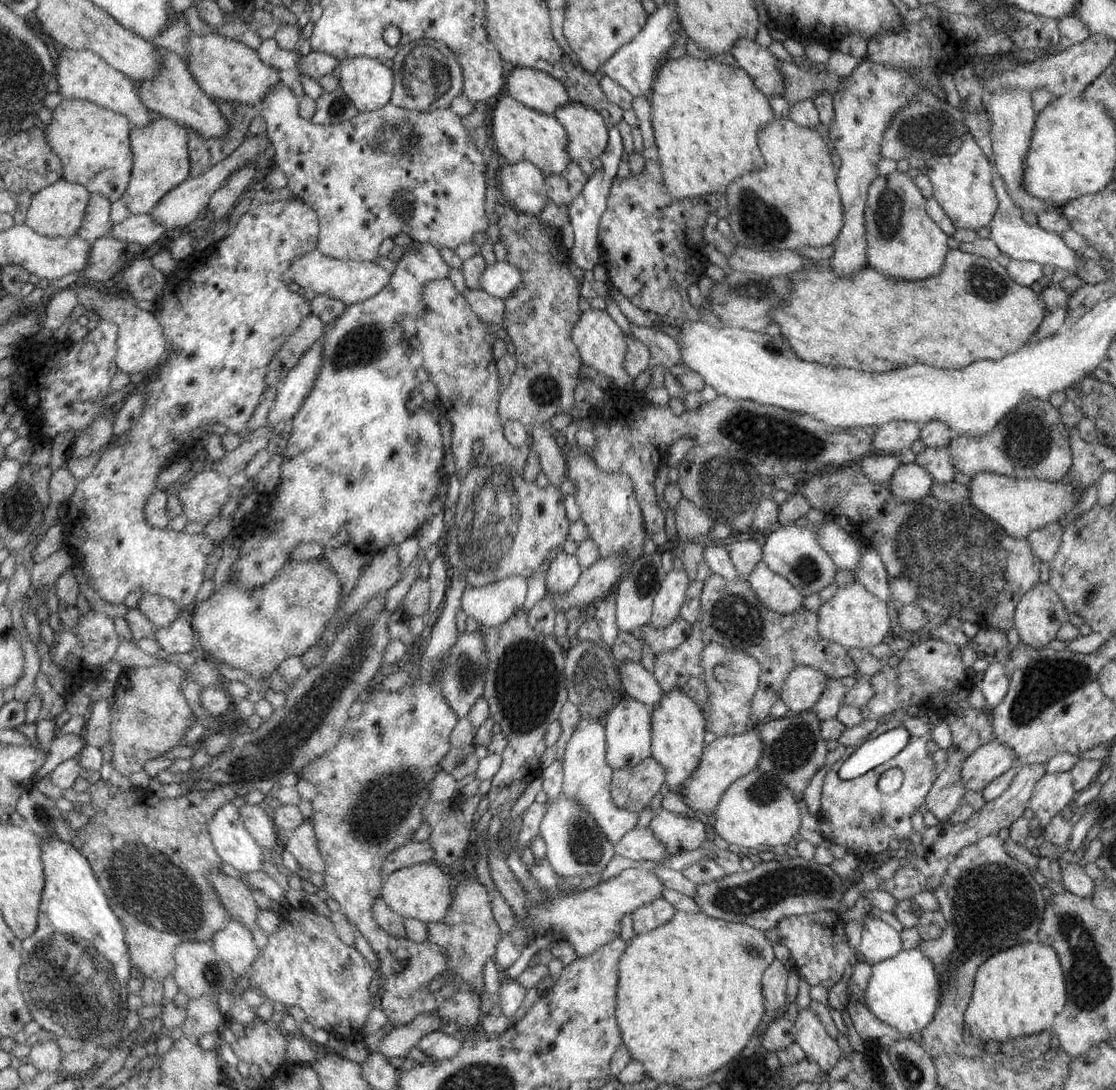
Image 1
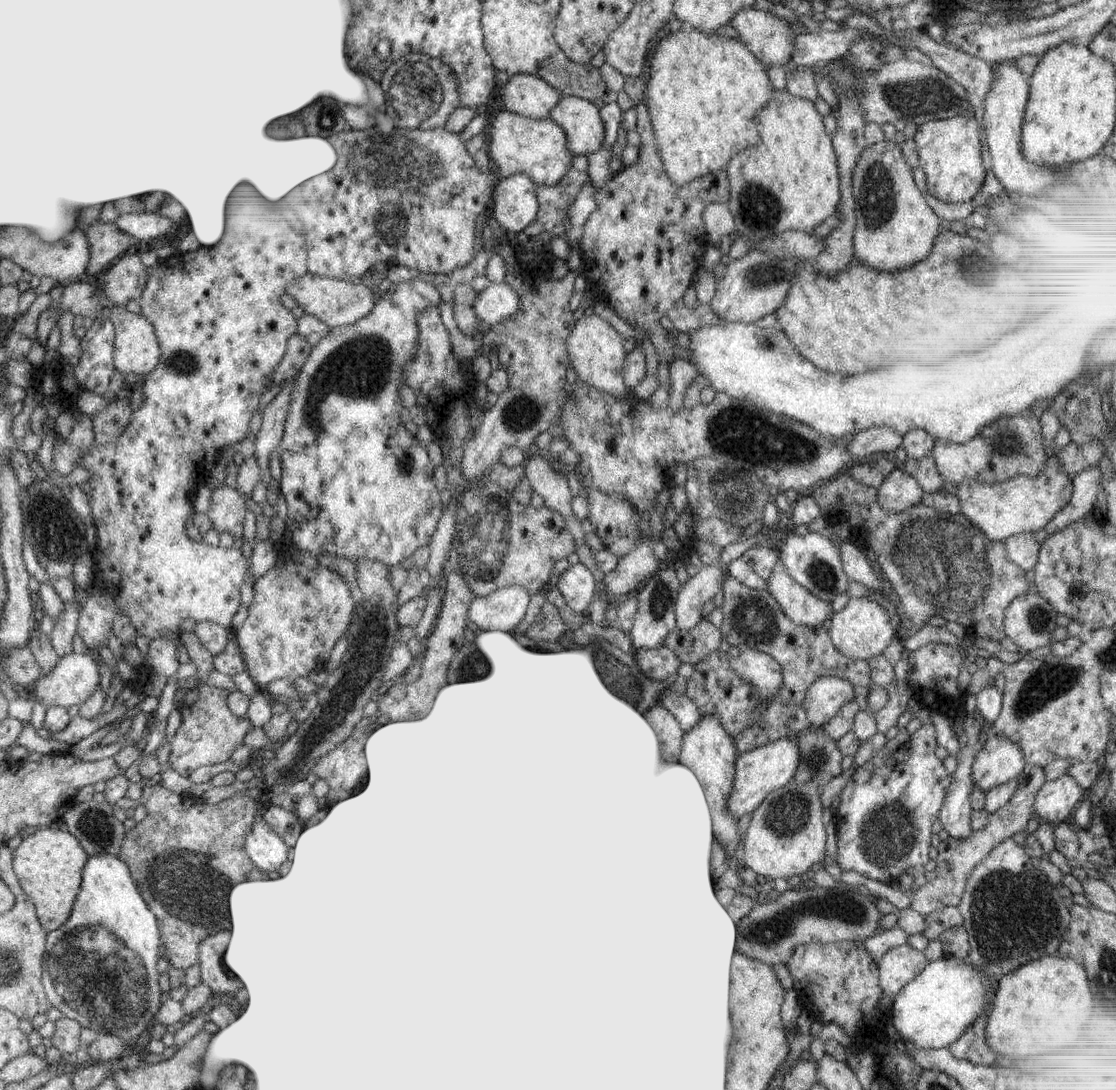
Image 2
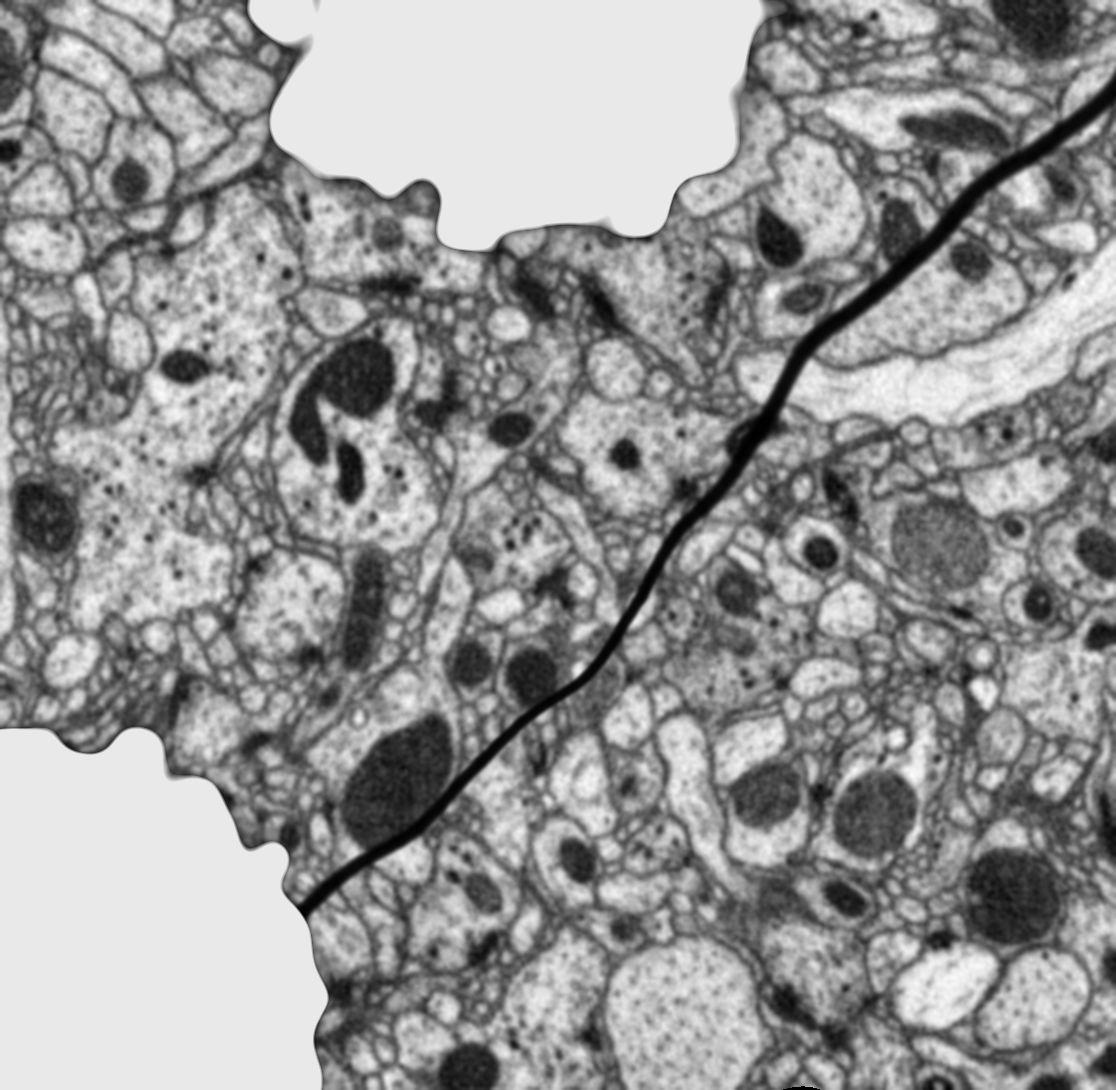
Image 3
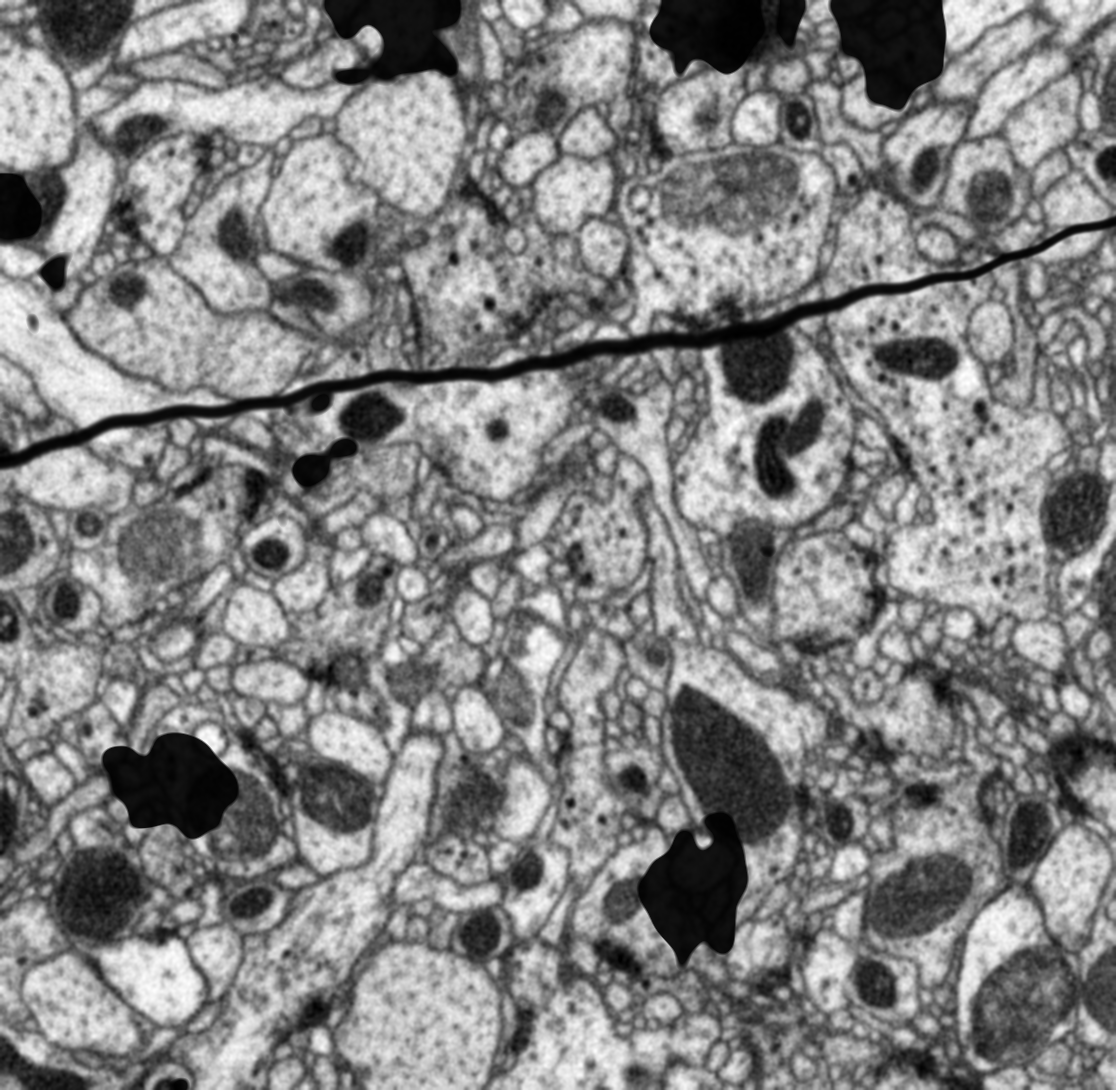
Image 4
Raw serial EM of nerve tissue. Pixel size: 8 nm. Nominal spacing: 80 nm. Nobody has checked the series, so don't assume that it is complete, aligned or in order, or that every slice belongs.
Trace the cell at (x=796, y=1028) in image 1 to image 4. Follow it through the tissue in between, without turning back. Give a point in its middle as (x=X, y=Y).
(x=283, y=1076)

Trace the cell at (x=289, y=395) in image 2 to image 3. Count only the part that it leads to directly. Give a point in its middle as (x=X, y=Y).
(x=256, y=448)

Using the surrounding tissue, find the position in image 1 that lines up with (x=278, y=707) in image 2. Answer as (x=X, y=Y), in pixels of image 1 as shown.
(x=240, y=698)

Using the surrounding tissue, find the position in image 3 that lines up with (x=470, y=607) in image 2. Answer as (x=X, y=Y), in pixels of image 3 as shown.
(x=466, y=598)

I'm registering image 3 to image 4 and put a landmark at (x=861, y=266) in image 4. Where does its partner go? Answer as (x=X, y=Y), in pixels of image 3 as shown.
(x=261, y=252)

